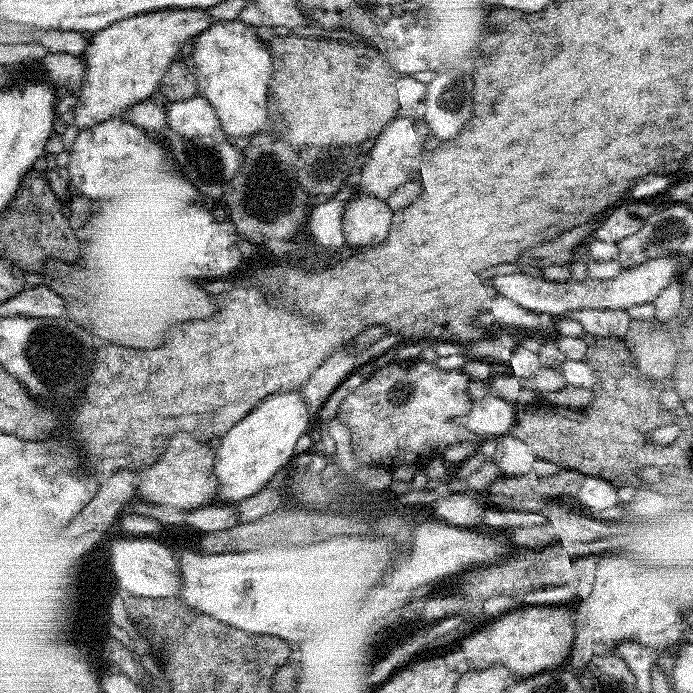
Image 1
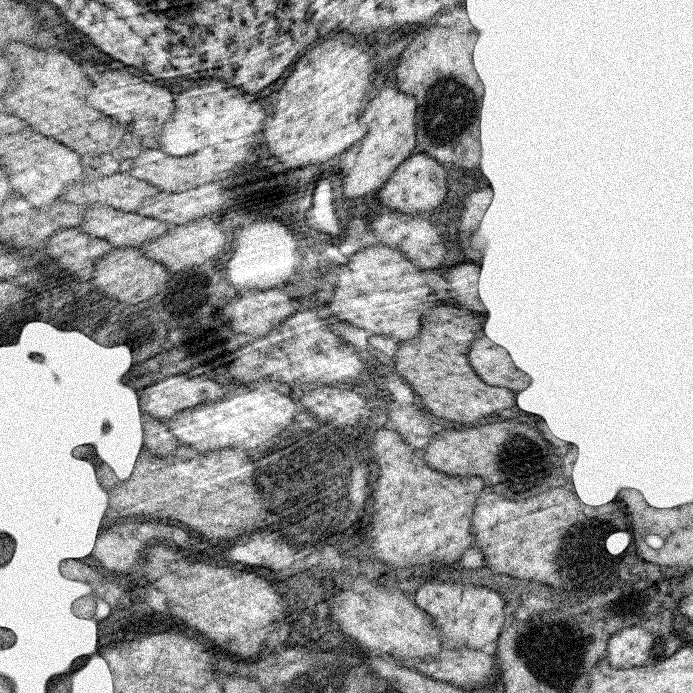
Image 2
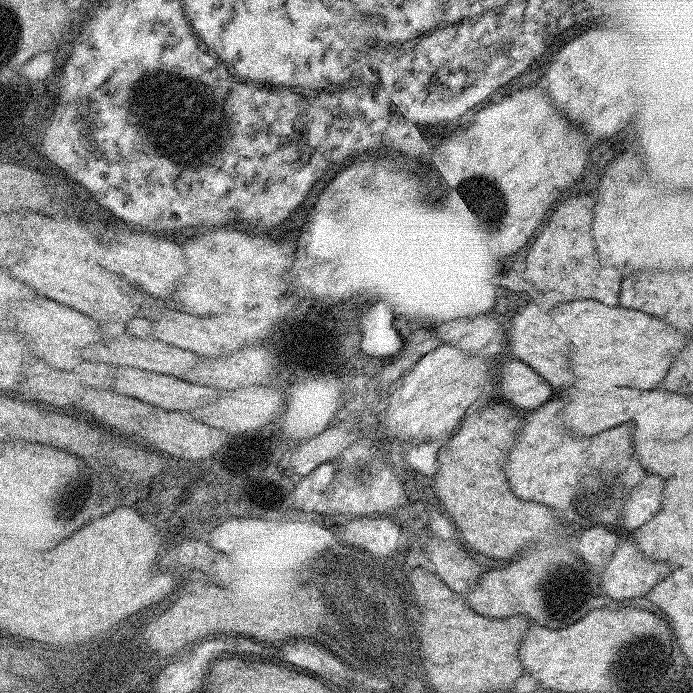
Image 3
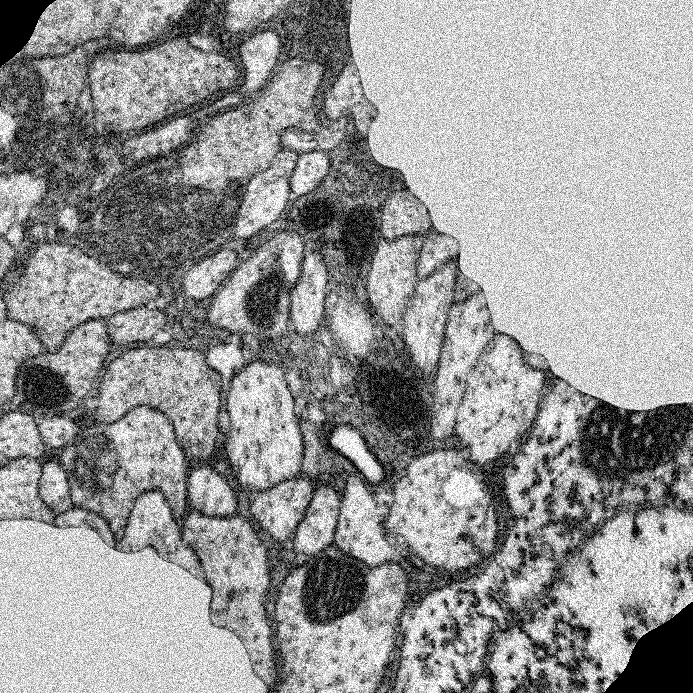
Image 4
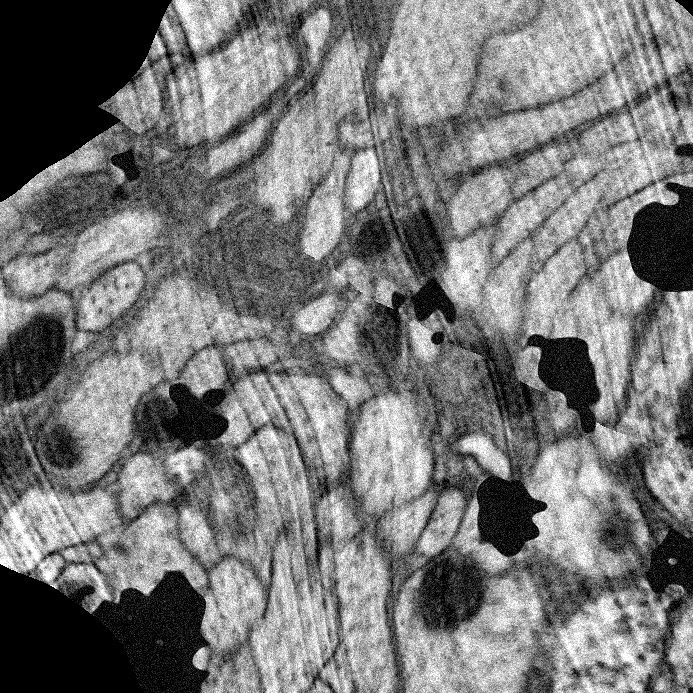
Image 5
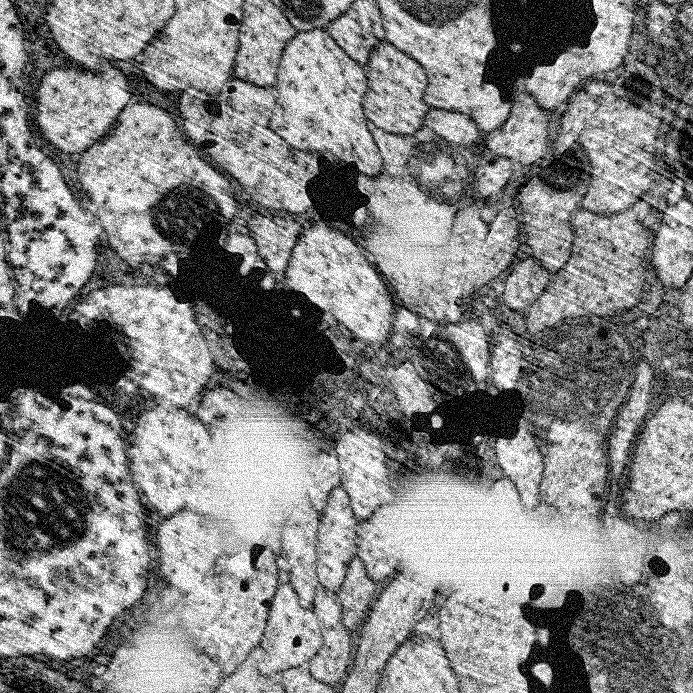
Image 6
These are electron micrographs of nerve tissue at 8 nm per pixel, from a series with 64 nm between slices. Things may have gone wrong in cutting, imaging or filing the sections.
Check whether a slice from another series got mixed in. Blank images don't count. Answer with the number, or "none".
1

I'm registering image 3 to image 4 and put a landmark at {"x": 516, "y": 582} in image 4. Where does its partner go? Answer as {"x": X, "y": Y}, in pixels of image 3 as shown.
{"x": 370, "y": 109}

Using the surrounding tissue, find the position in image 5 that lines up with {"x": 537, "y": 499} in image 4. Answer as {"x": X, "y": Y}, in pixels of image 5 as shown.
{"x": 685, "y": 493}

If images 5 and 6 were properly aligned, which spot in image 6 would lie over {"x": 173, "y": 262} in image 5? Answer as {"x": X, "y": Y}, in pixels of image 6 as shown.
{"x": 646, "y": 316}

